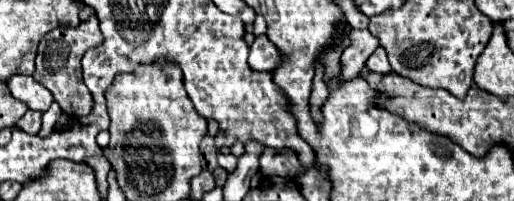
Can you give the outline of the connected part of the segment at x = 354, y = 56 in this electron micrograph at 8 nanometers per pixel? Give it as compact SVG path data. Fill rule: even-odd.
M350 30L348 40L350 44L340 56L340 74L328 80L330 88L340 86L348 78L356 78L364 70L370 54L378 48L378 40L368 30Z

